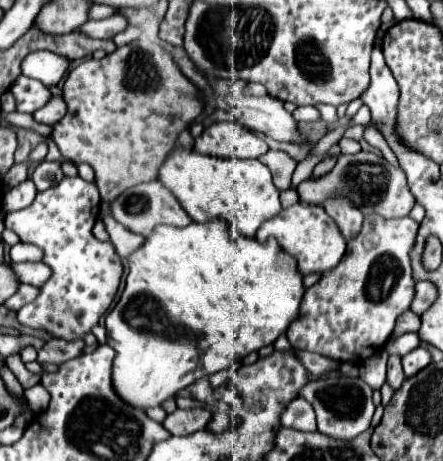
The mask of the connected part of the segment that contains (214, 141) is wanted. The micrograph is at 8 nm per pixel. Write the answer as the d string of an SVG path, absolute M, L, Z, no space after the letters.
M215 122L201 136L195 138L195 150L221 158L259 158L269 150L269 146L259 134L255 134L255 130L243 128L237 122Z

